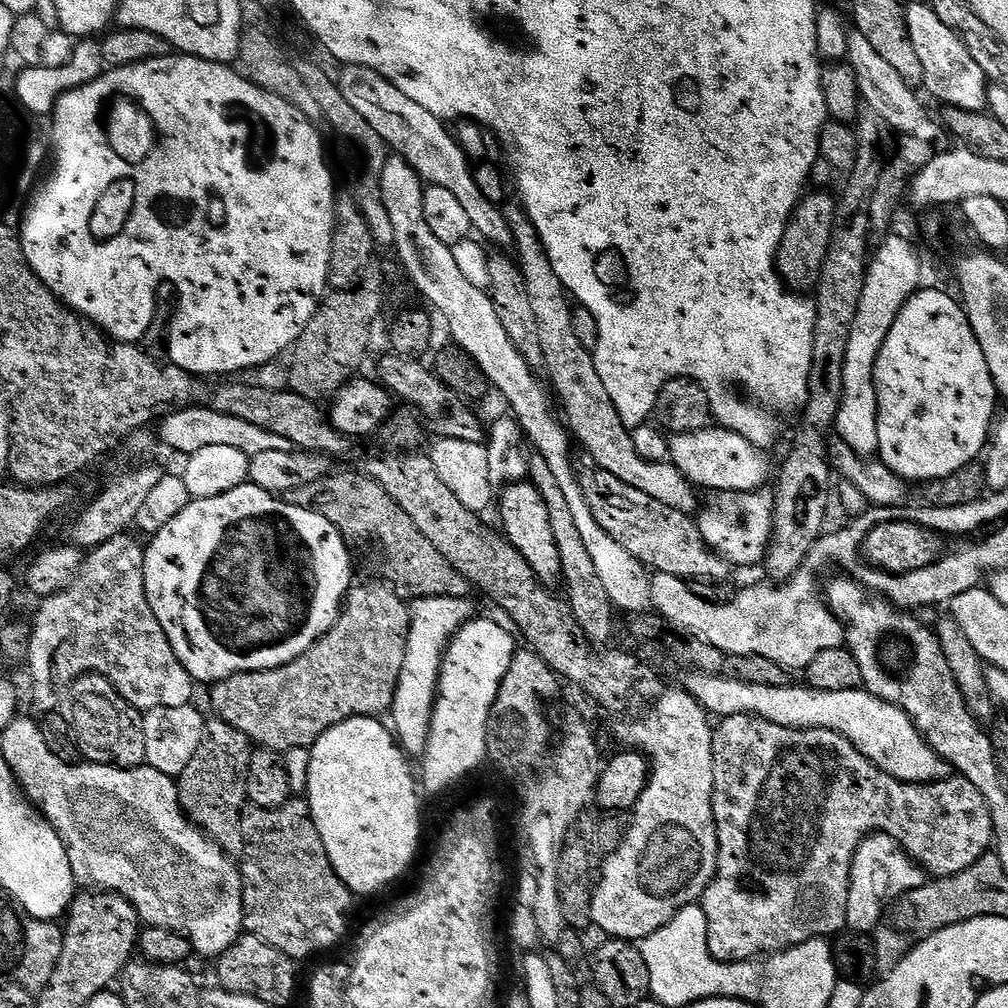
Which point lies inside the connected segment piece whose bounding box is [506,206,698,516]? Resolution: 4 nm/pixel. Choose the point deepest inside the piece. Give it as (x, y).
(595, 421)

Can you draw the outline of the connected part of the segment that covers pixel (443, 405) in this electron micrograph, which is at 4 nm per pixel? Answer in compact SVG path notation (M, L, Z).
M395 354L387 355L380 360L379 383L383 384L397 401L405 400L409 404L409 406L407 405L409 409L417 408L417 410L412 410L418 413L419 419L426 425L427 431L429 428L433 432L433 437L442 440L474 442L475 444L485 443L486 424L483 424L468 409L467 402L459 396L460 392L455 387L445 383L437 373L436 377L426 365L420 364L424 362L419 359L405 358Z

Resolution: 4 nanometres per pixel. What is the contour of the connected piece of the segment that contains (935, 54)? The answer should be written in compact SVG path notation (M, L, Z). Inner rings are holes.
M916 2L903 9L904 22L908 31L908 38L914 48L914 54L918 56L918 62L922 64L924 82L923 91L926 90L936 100L941 100L941 105L949 108L961 108L971 112L985 111L987 103L987 89L990 81L985 76L982 66L970 58L970 50L945 26L942 18L930 10L922 2Z

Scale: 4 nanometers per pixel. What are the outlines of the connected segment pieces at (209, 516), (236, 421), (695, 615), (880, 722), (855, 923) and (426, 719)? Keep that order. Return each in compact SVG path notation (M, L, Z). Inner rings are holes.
M247 482L214 498L192 500L149 540L152 541L147 541L144 550L146 598L150 602L150 610L154 610L154 618L158 618L162 630L166 630L166 638L170 638L170 646L174 646L174 654L178 654L178 662L182 662L184 669L196 682L225 680L234 674L261 672L290 663L306 650L310 650L310 646L314 646L316 640L322 639L333 628L337 618L340 617L344 598L354 584L354 579L352 580L353 553L349 551L350 546L346 541L336 535L334 526L330 522L320 519L318 514L303 512L298 506L290 506L283 498L277 498L273 493Z
M210 406L200 407L183 408L177 412L171 412L169 416L163 417L158 424L158 427L160 427L160 436L158 432L159 443L161 440L170 451L184 452L183 454L191 454L198 450L203 450L205 446L234 446L234 450L242 450L248 453L249 457L254 454L262 454L262 450L293 451L292 444L286 442L286 438L278 438L278 434L270 434L270 430L262 430L258 426L250 426L250 422L246 422L242 418L230 418L230 414L218 414L218 410L214 410Z
M803 566L793 574L788 580L777 583L773 586L771 583L765 582L766 584L756 584L753 588L744 588L740 593L737 594L733 600L728 600L725 604L715 604L712 600L707 600L704 596L699 596L695 592L693 585L687 580L680 580L676 576L671 576L670 574L662 574L661 572L655 573L651 577L652 582L652 608L658 613L661 618L665 620L673 629L679 630L681 632L689 632L694 634L698 638L702 638L702 642L706 642L710 646L718 646L718 650L723 652L729 652L730 654L738 654L739 656L761 656L766 658L770 662L779 664L781 668L785 670L791 670L791 668L797 668L797 670L803 669L808 665L814 657L817 656L822 650L830 650L831 648L839 648L845 643L846 640L846 629L839 620L835 619L831 612L828 611L827 607L816 597L816 576L811 572L808 566Z
M695 670L689 671L687 675L682 684L683 691L694 697L713 717L757 716L766 722L774 722L778 726L787 728L821 728L837 732L842 734L842 738L851 742L871 764L907 784L933 784L935 780L946 780L950 775L947 762L941 760L940 755L925 743L924 737L913 726L911 718L901 708L865 692L863 687L850 690L814 690L803 683L800 685L786 682L779 688L747 684L738 682L734 678L711 676Z
M874 832L863 837L852 855L846 898L847 927L856 934L869 934L868 932L872 931L875 933L881 927L889 905L910 890L921 888L924 883L924 869L900 849L894 838L890 838L884 832Z
M426 598L413 600L410 604L412 617L406 642L406 662L402 662L402 674L398 678L398 690L390 709L391 727L405 753L423 753L428 745L428 735L432 729L432 707L436 704L436 694L440 682L440 664L452 633L473 619L471 599Z

